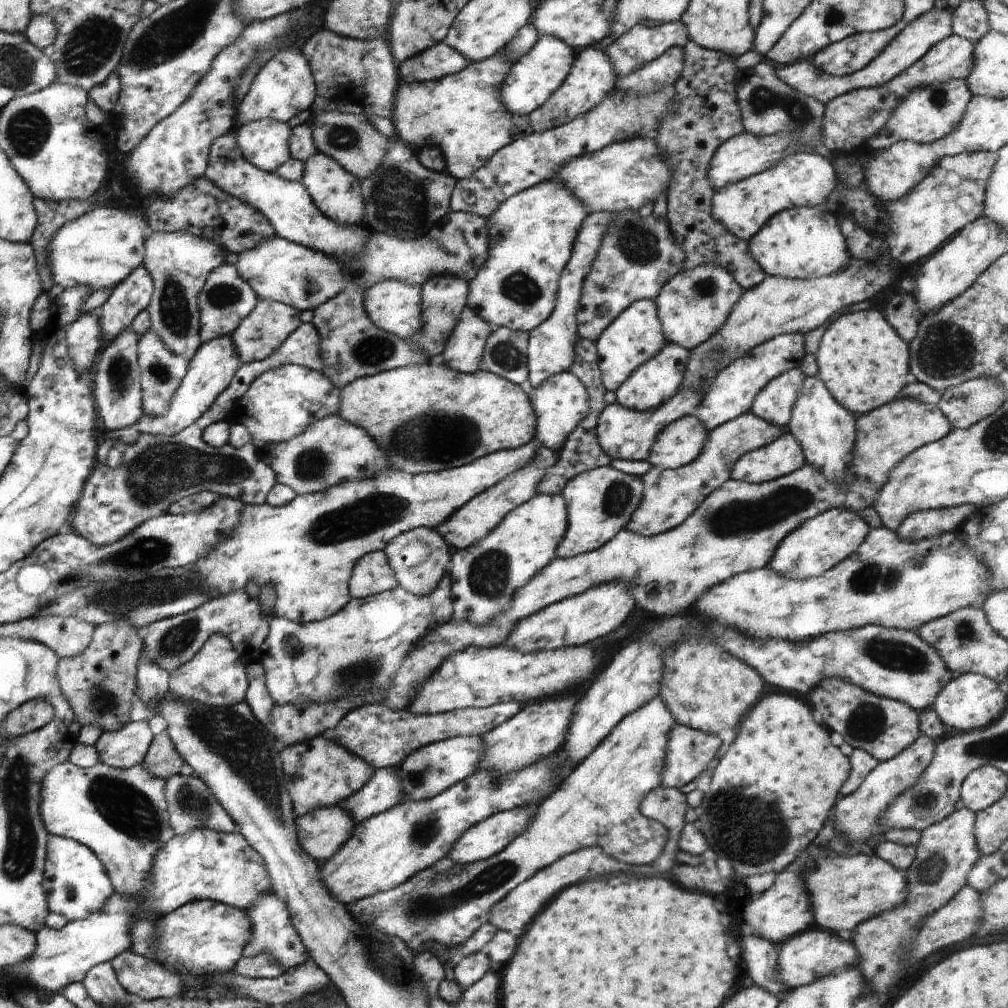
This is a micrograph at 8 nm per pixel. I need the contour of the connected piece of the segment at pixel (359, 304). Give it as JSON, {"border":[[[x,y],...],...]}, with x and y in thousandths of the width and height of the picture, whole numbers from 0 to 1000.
{"border":[[[348,281],[331,296],[311,308],[309,319],[316,331],[320,370],[336,386],[359,374],[424,358],[410,345],[407,337],[399,337],[396,333],[375,325],[367,317],[361,304],[362,288],[363,286]]]}

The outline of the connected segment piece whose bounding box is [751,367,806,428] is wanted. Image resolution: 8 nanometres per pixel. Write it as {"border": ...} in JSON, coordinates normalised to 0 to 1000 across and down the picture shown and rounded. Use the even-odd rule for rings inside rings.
{"border":[[[790,364],[766,376],[750,392],[745,408],[766,421],[780,425],[788,400],[797,388],[799,375],[795,364]]]}

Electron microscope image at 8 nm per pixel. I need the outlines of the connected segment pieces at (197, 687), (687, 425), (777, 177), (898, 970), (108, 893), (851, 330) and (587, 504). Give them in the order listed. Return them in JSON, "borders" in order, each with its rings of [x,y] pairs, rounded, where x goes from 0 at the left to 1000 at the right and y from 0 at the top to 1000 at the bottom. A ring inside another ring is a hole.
{"borders":[[[[210,630],[192,654],[169,668],[168,690],[177,695],[211,701],[228,701],[242,695],[247,679],[238,652],[225,631]]],[[[688,412],[678,413],[651,432],[642,457],[662,465],[685,460],[697,447],[703,429]]],[[[784,153],[769,166],[710,188],[706,214],[728,234],[742,240],[769,212],[781,206],[815,202],[830,184],[830,171],[815,154]]],[[[958,802],[947,803],[937,813],[923,818],[914,825],[911,837],[908,839],[909,847],[905,857],[898,865],[900,871],[900,888],[885,903],[874,905],[853,917],[843,924],[843,931],[848,937],[852,946],[851,960],[856,969],[864,976],[865,982],[871,988],[883,984],[883,980],[903,964],[904,940],[908,936],[912,923],[919,912],[942,895],[947,887],[958,877],[962,876],[962,865],[972,851],[971,843],[966,831],[967,807]]],[[[49,827],[44,881],[48,885],[49,901],[68,914],[84,912],[102,903],[114,887],[114,880],[98,849],[79,834]]],[[[871,308],[845,310],[821,323],[810,349],[812,375],[823,391],[848,413],[856,412],[890,395],[900,382],[903,348]]],[[[606,461],[593,463],[566,474],[557,488],[563,500],[563,524],[552,545],[554,553],[565,554],[601,540],[627,514],[638,495],[639,479],[636,473],[624,471]]]]}

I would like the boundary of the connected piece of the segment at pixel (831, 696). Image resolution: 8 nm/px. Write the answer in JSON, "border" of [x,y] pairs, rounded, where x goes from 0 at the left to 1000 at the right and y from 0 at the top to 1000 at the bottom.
{"border":[[[834,673],[815,674],[805,688],[804,698],[815,708],[816,718],[822,725],[835,728],[845,742],[858,744],[870,755],[887,752],[915,729],[912,708],[906,702],[883,691],[865,688]]]}

